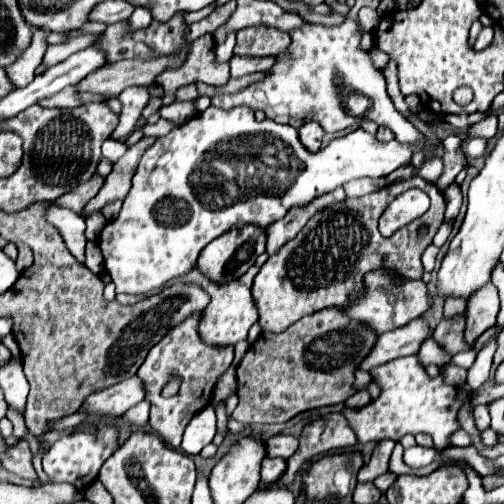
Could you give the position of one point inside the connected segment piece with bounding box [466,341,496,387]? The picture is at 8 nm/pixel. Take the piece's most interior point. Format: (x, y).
(478, 374)

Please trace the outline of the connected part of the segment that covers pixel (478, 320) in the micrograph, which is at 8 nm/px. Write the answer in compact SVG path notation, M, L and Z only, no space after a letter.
M490 283L482 291L476 291L472 299L468 299L468 311L466 311L466 329L464 329L464 341L472 345L486 329L496 325L496 317L500 311L500 299L496 287Z

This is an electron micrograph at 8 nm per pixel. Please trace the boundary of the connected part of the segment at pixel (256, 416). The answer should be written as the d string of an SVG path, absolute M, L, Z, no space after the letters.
M336 307L306 315L278 335L262 333L238 365L238 407L232 419L244 425L284 423L302 411L344 403L354 393L354 371L374 341L370 329L350 321Z

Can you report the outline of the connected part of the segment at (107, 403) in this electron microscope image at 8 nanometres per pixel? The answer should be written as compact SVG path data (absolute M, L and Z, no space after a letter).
M134 375L108 389L92 393L82 403L80 411L86 411L88 417L110 419L110 417L118 417L118 415L126 413L130 407L134 407L142 399L144 399L144 387L142 387L142 381Z

